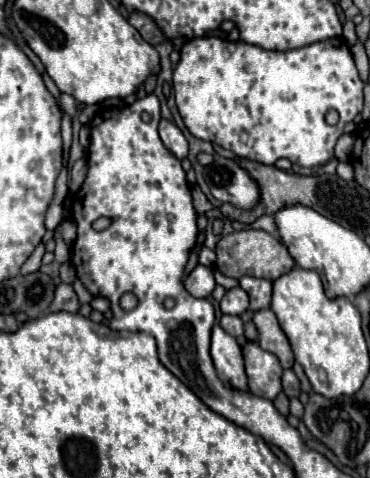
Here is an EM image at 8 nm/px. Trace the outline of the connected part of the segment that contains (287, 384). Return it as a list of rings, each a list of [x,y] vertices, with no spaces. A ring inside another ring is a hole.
[[[284,370],[282,374],[282,390],[286,396],[298,396],[300,394],[300,382],[292,370]]]

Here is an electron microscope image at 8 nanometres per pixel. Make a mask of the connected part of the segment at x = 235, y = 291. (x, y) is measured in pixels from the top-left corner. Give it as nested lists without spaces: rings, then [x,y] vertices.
[[[236,286],[236,288],[230,288],[224,298],[220,300],[220,310],[222,314],[242,314],[246,312],[250,306],[250,300],[248,300],[248,294]]]

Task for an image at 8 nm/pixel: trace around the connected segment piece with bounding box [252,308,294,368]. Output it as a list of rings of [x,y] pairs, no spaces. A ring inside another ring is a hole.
[[[268,308],[258,310],[258,312],[254,312],[252,320],[254,320],[256,328],[258,328],[258,344],[264,350],[276,354],[278,360],[280,360],[280,364],[282,364],[282,368],[292,368],[294,354],[290,350],[288,338],[282,332],[282,328],[280,328],[274,312],[268,310]]]

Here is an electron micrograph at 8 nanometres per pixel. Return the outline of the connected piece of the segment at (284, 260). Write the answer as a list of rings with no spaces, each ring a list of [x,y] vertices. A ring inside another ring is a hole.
[[[240,230],[240,232],[232,232],[228,236],[222,236],[218,246],[216,246],[216,268],[230,278],[240,278],[240,276],[254,276],[254,278],[266,278],[266,280],[276,280],[282,274],[290,272],[296,262],[290,256],[288,248],[274,238],[272,234],[264,232],[264,230]]]

